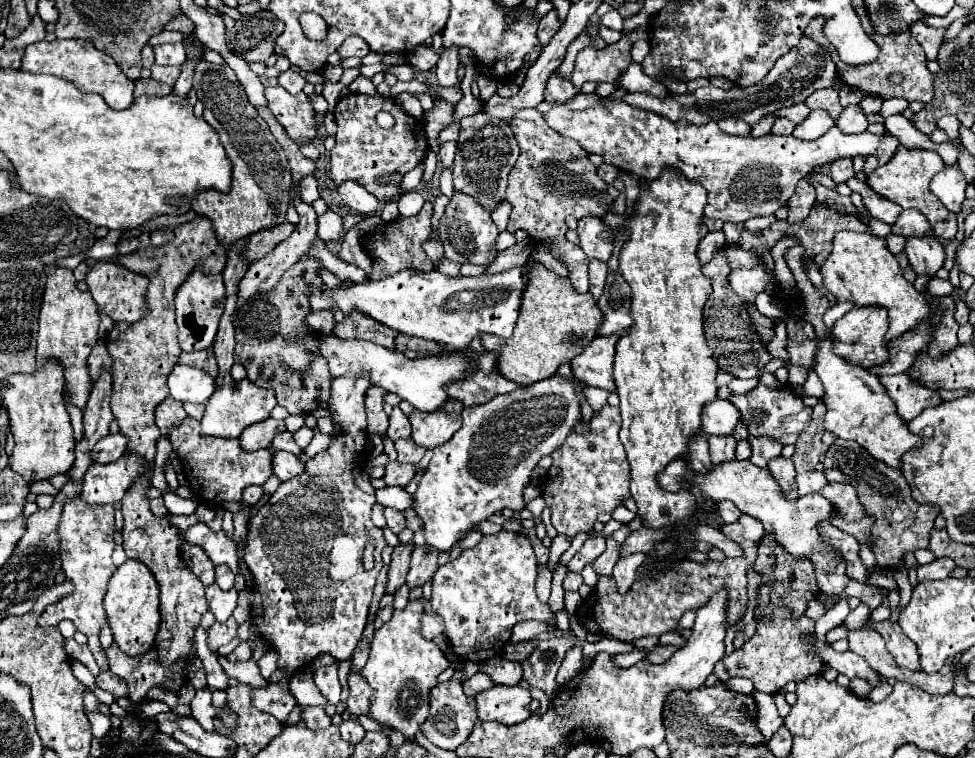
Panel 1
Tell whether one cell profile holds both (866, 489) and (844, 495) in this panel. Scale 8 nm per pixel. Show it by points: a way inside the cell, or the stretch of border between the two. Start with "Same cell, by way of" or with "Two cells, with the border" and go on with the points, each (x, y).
Two cells, with the border (828, 482), (847, 483), (857, 491), (859, 502), (865, 511), (866, 517), (874, 519), (868, 544)

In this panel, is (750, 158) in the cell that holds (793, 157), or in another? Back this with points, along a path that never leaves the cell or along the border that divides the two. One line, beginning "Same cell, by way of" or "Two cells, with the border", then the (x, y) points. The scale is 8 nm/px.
Same cell, by way of (772, 155)

